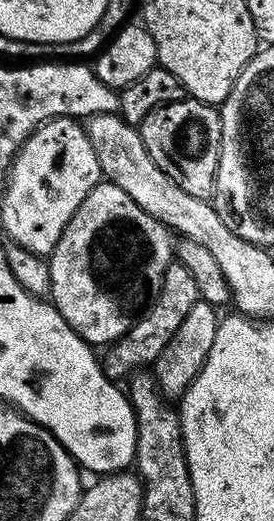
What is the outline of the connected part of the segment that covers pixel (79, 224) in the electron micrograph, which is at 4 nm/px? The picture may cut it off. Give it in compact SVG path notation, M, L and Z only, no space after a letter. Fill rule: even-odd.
M102 181L83 200L79 212L67 224L63 232L63 240L55 248L55 252L48 259L51 270L51 284L53 291L51 301L58 312L71 324L71 328L83 341L94 348L112 347L120 338L125 338L131 328L148 311L149 307L161 297L161 289L167 276L167 268L175 262L174 235L155 216L143 212L123 188L112 182Z

